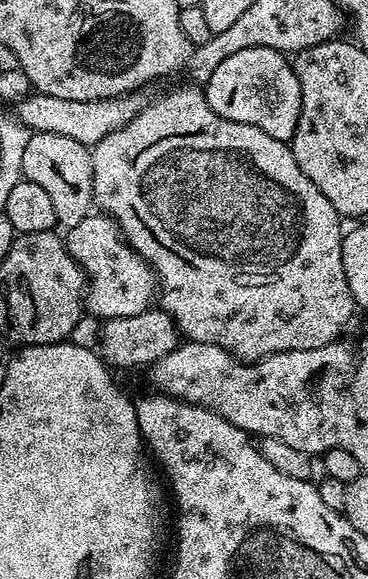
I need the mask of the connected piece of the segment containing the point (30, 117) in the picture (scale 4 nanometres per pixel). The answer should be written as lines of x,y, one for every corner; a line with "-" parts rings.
136,90
110,100
70,100
35,92
18,101
17,117
32,132
65,134
73,138
73,142
94,146
101,142
101,138
121,130
129,122
133,122
133,118
137,118
137,114
149,103
148,97
143,97
143,94
142,91

